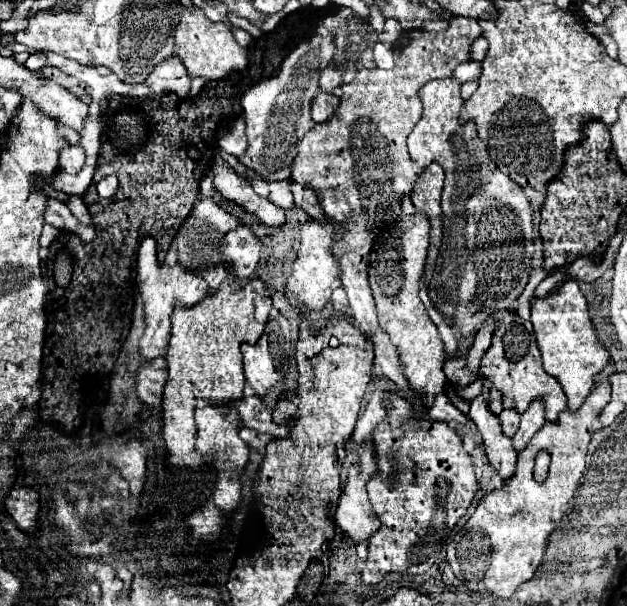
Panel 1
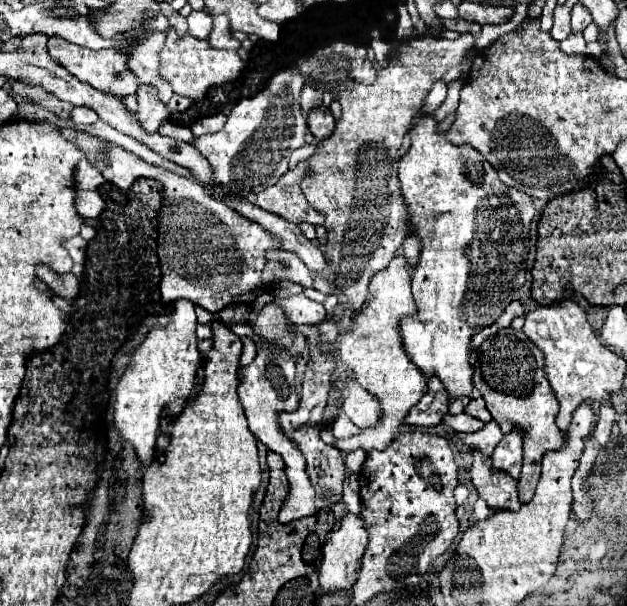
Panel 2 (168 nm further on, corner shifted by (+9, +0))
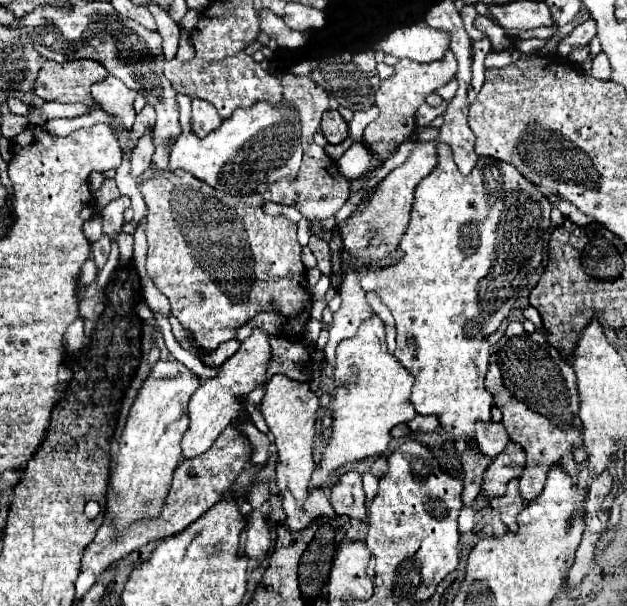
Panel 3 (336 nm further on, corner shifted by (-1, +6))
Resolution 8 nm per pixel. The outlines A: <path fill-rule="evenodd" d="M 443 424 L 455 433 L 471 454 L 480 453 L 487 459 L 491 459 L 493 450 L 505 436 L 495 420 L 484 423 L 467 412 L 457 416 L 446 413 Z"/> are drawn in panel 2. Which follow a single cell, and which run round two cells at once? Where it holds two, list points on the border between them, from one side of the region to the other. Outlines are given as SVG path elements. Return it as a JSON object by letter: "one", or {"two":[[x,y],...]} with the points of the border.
{"A":{"two":[[485,423],[480,429],[472,432],[458,430],[454,432]]}}

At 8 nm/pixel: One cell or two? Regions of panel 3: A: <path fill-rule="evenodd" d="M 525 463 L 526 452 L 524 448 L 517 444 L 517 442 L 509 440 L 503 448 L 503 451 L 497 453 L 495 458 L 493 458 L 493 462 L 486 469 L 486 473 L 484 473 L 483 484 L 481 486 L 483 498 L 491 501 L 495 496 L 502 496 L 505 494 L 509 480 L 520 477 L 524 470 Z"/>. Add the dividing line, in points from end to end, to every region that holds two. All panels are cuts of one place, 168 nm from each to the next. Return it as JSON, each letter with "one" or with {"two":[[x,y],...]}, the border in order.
{"A":"one"}

